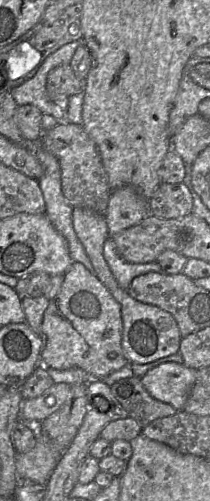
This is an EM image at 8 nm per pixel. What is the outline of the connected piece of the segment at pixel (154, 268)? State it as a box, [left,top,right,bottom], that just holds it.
[103,237,164,291]

